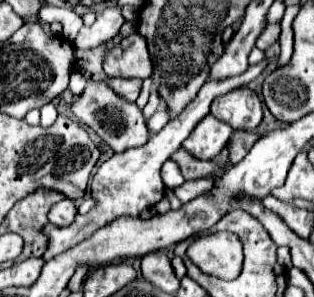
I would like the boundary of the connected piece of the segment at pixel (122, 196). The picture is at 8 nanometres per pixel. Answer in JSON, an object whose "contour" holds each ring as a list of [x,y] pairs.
{"contour":[[[267,61],[257,63],[257,67],[249,67],[243,75],[239,75],[237,79],[227,79],[221,83],[205,83],[197,97],[181,111],[181,115],[177,115],[177,119],[171,119],[159,133],[151,135],[149,143],[145,147],[135,147],[135,149],[127,149],[123,153],[115,153],[111,159],[107,159],[95,173],[93,177],[93,187],[91,187],[91,195],[97,199],[97,207],[91,209],[87,215],[77,215],[75,221],[69,227],[53,227],[51,223],[45,227],[45,233],[49,235],[49,247],[43,255],[45,261],[53,259],[55,255],[59,255],[61,251],[85,241],[87,237],[91,237],[97,229],[105,227],[107,223],[119,219],[119,217],[139,217],[143,209],[149,209],[153,205],[157,205],[163,197],[165,197],[165,183],[161,179],[161,165],[171,157],[173,151],[177,151],[177,147],[181,147],[181,143],[189,137],[189,133],[195,129],[195,125],[209,115],[209,107],[211,101],[215,97],[219,97],[221,93],[227,93],[231,89],[237,89],[241,85],[247,85],[249,81],[253,81],[263,69],[265,69]]]}

